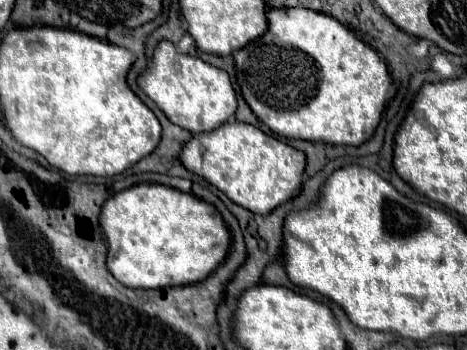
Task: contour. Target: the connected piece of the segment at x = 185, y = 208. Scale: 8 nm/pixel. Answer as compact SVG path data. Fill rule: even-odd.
M137 184L115 194L105 202L99 222L109 244L107 268L121 284L129 288L165 288L197 284L205 280L227 258L231 246L231 232L215 206L193 194L163 184Z

